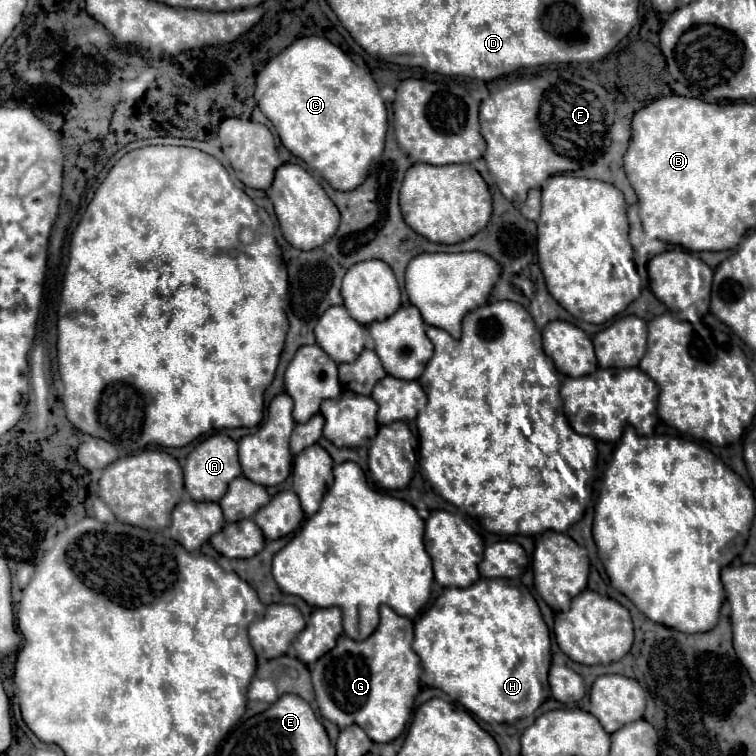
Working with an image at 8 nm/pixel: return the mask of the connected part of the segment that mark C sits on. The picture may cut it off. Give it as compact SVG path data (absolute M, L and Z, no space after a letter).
M302 37L270 59L256 77L254 99L260 111L276 127L282 145L314 171L318 171L338 191L352 191L362 185L371 165L381 161L388 119L378 85L370 73L358 67L340 47L324 37Z

